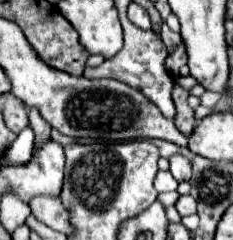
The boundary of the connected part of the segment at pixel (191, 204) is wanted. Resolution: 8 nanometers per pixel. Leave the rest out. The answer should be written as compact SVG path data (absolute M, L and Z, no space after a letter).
M181 196L181 198L177 200L177 204L175 204L175 208L177 208L177 212L179 212L181 216L189 216L189 214L197 212L195 206L197 206L197 204L195 204L193 196Z

